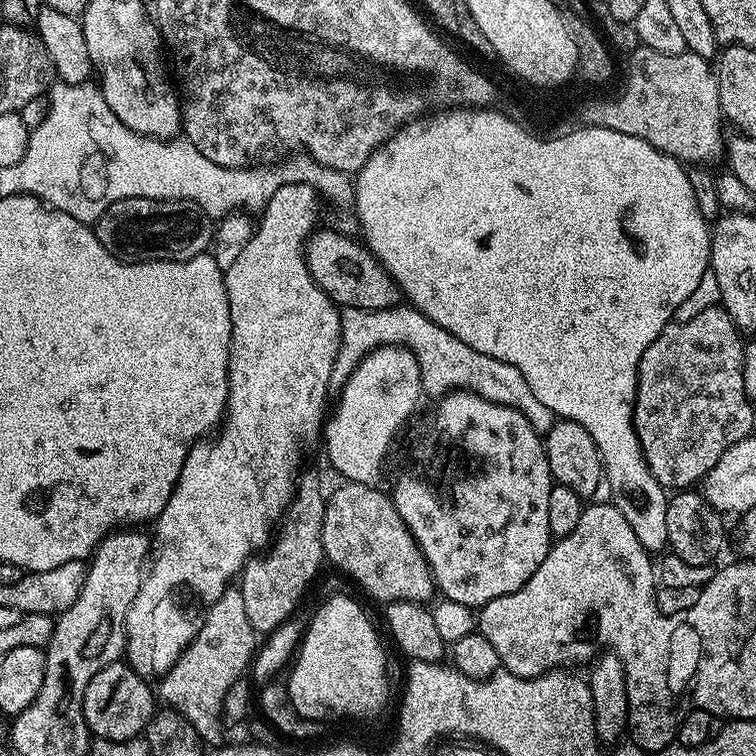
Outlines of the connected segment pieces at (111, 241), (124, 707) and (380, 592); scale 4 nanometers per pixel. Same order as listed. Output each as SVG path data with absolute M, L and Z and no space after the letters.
M126 198L122 202L114 202L107 210L100 215L99 220L94 225L96 237L100 239L102 244L111 252L116 253L121 258L131 258L133 261L141 260L192 260L195 256L205 255L209 251L210 245L214 239L214 224L213 221L191 200L151 200L150 198Z
M117 662L105 668L98 668L94 678L90 678L90 686L86 686L82 698L82 710L89 733L93 737L100 736L96 738L104 742L137 739L158 711L153 685L151 688L149 681L141 676L135 667L131 668L124 663Z
M344 482L341 485L341 488L327 493L324 506L322 546L327 563L332 563L338 571L345 572L366 595L373 596L379 602L409 600L415 604L423 604L431 601L434 596L432 571L406 522L402 522L391 495L387 491L379 492L379 487L371 484Z

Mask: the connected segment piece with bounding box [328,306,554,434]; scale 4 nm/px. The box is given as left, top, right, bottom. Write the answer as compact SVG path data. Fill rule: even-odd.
M411 306L382 310L343 309L340 318L340 349L336 355L334 370L330 374L329 389L343 388L353 370L375 348L385 348L388 344L411 348L420 364L425 393L433 392L433 397L439 398L457 390L476 392L490 402L498 402L521 412L536 432L547 434L551 430L554 423L552 411L534 395L534 390L530 390L526 378L522 378L515 366L510 366L510 362L498 362L498 358L490 358L490 354L480 354L478 350L466 346L462 338L454 338L450 330L442 330L442 326L430 322L424 312Z

